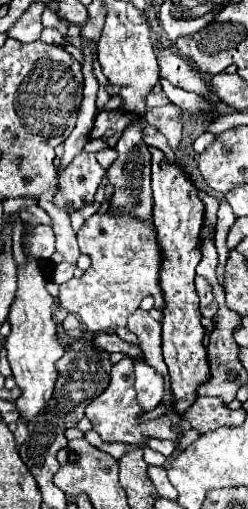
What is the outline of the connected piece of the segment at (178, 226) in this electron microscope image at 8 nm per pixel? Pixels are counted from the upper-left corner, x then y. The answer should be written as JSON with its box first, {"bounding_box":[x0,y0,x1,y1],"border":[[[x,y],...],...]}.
{"bounding_box":[150,147,210,413],"border":[[[150,147],[152,153],[152,191],[154,191],[154,227],[158,247],[162,249],[160,287],[164,295],[162,309],[162,351],[170,371],[172,411],[186,413],[198,399],[198,387],[210,379],[208,353],[202,345],[206,329],[200,323],[198,295],[194,289],[196,265],[200,263],[200,229],[204,219],[204,205],[198,199],[196,187],[188,173],[178,165],[170,165],[164,153]]]}

